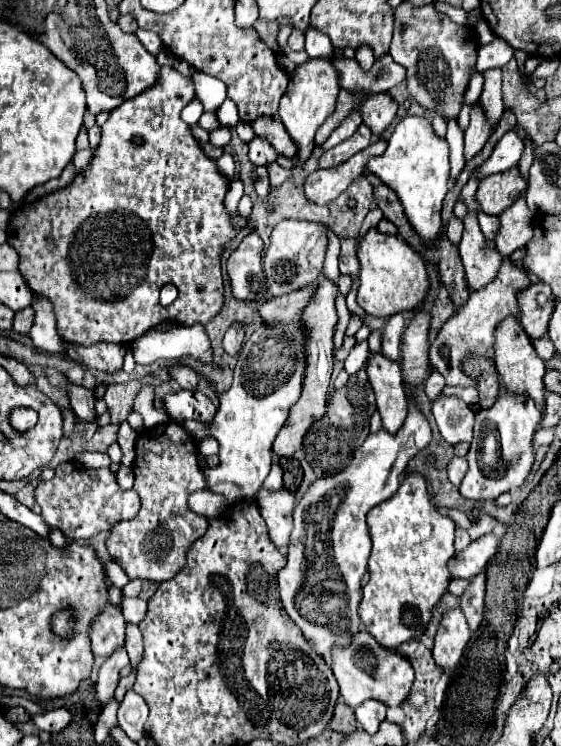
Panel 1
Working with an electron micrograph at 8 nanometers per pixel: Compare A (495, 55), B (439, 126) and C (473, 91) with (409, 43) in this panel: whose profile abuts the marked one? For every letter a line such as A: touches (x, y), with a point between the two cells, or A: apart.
A: touches (476, 56)
B: touches (439, 111)
C: touches (465, 90)

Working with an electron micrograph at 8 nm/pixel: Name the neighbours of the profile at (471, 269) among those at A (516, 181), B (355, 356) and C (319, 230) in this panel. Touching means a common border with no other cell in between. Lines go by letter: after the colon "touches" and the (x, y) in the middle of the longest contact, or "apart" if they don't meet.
A: touches (474, 196)
B: apart
C: apart

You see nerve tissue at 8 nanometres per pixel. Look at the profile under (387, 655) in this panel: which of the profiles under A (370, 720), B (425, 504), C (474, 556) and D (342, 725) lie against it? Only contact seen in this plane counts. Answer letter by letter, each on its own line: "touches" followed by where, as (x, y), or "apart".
A: touches (372, 698)
B: touches (378, 641)
C: apart
D: touches (349, 706)

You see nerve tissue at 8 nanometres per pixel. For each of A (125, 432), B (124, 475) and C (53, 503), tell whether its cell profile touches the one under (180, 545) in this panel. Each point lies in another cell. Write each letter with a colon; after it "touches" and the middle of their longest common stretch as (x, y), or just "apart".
A: touches (135, 449)
B: touches (133, 476)
C: touches (129, 518)

